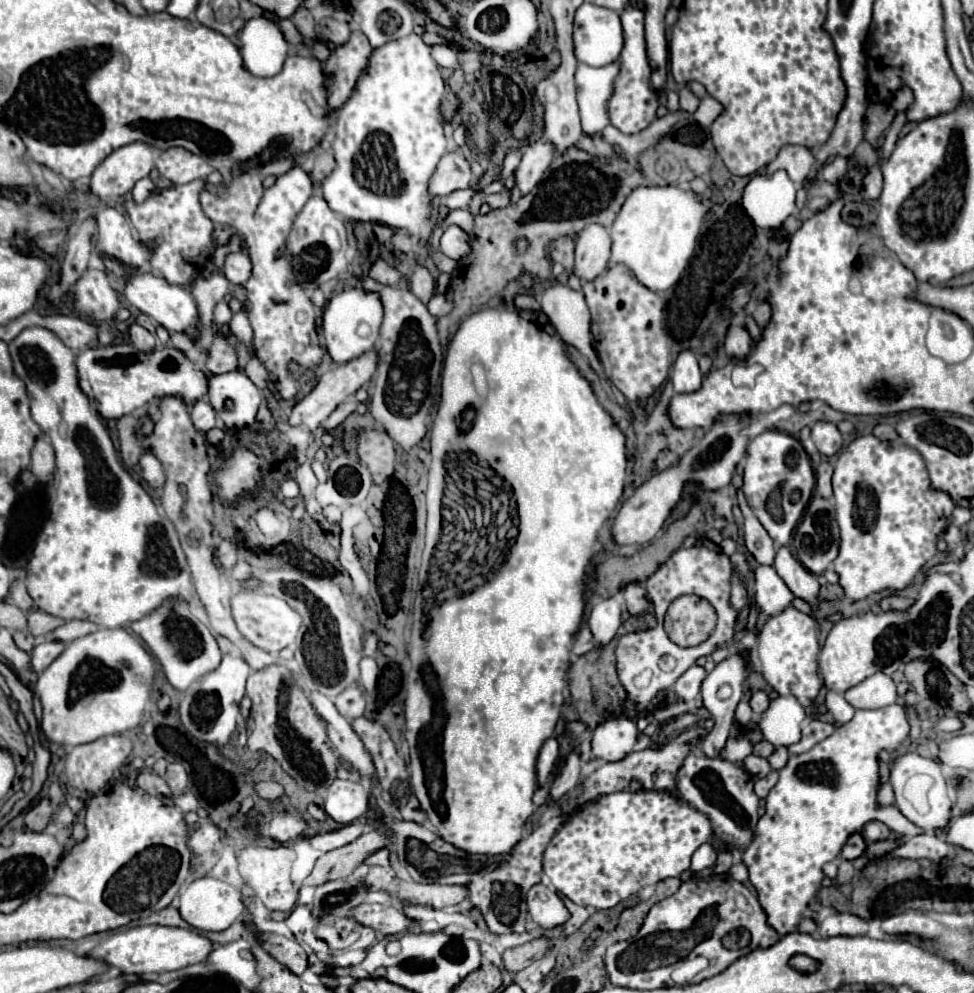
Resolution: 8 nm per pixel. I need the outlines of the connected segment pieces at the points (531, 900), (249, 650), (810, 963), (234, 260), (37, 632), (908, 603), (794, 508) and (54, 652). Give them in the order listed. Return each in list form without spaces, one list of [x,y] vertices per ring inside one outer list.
[[[537,884],[529,890],[527,906],[529,906],[531,920],[537,926],[547,928],[547,930],[555,928],[555,926],[563,926],[571,918],[569,910],[565,908],[559,894],[545,884]]]
[[[251,642],[243,643],[243,646],[241,646],[241,654],[244,660],[255,670],[261,670],[269,665],[279,663],[279,654],[269,654],[269,652],[253,646]]]
[[[795,954],[795,956],[789,960],[789,966],[795,968],[797,972],[801,972],[801,974],[813,974],[813,972],[819,968],[819,962],[813,960],[811,956]]]
[[[235,252],[235,254],[227,256],[223,268],[225,268],[225,274],[231,280],[231,284],[245,284],[251,276],[253,264],[251,264],[251,258],[247,252]]]
[[[29,610],[27,614],[27,628],[33,636],[43,636],[49,634],[55,626],[61,626],[65,620],[61,618],[51,618],[49,614],[43,614],[41,610]]]
[[[887,596],[887,598],[883,598],[883,602],[881,602],[881,610],[883,610],[883,612],[887,612],[887,610],[899,610],[899,612],[903,612],[903,610],[909,610],[913,604],[915,604],[915,598]]]
[[[773,430],[759,434],[757,438],[749,442],[749,454],[745,462],[743,480],[745,480],[743,494],[747,498],[747,504],[751,506],[753,514],[757,516],[761,526],[767,530],[767,534],[773,538],[775,548],[787,546],[793,530],[797,528],[805,512],[805,506],[815,486],[811,460],[807,452],[803,450],[801,442]]]
[[[43,642],[37,644],[31,652],[31,670],[33,672],[43,672],[59,654],[63,652],[63,644],[61,642]]]

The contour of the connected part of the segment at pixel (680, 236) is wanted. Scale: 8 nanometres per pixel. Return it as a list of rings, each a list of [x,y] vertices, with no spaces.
[[[641,186],[633,190],[611,226],[613,248],[607,266],[625,264],[637,282],[651,292],[671,288],[681,278],[695,252],[697,234],[707,210],[709,206],[691,194],[691,190],[679,190],[677,186]]]

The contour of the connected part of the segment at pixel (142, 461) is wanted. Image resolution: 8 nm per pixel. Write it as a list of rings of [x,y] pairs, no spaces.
[[[145,450],[139,458],[139,466],[141,466],[141,476],[143,480],[153,488],[161,488],[165,484],[165,472],[163,472],[163,466],[161,462],[157,460],[157,456],[149,450]]]

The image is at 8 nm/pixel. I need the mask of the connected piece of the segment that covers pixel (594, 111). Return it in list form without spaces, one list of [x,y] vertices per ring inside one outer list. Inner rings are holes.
[[[619,62],[611,66],[593,68],[587,64],[577,66],[577,104],[581,112],[581,126],[585,134],[599,134],[607,124],[607,102],[611,98],[613,80],[619,74]]]

